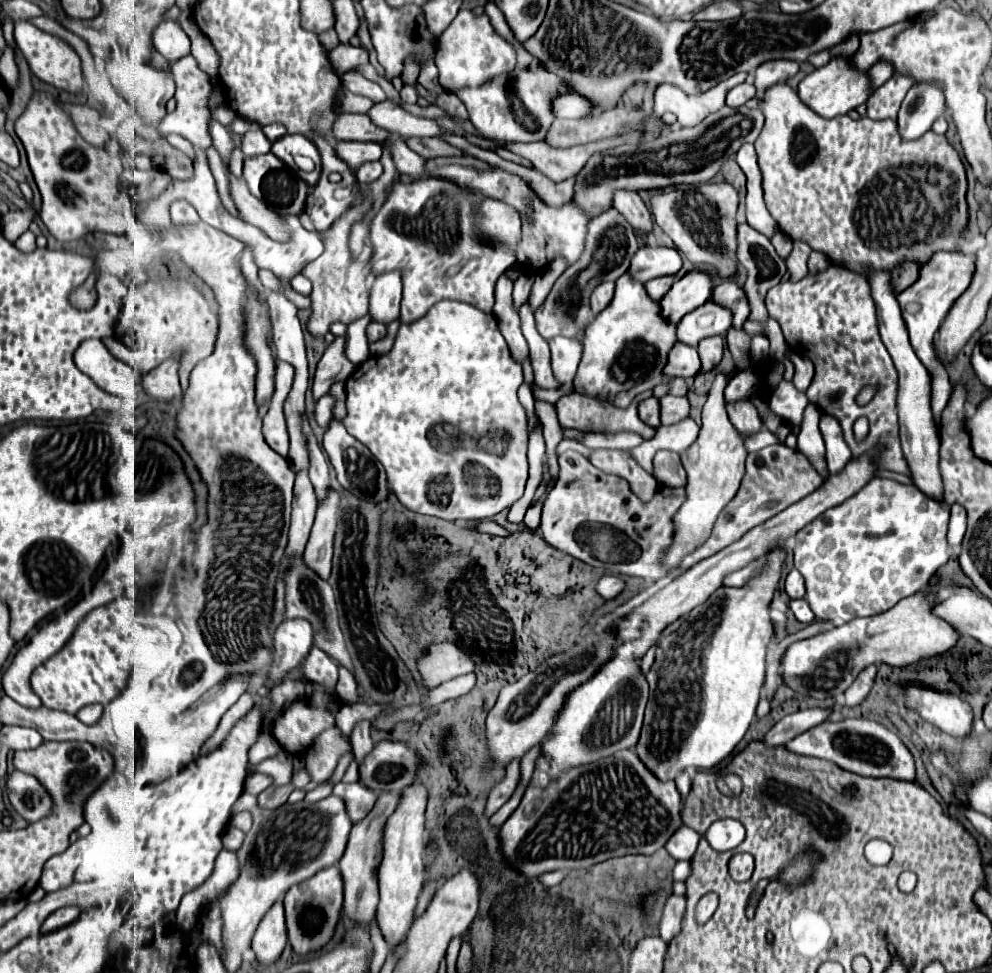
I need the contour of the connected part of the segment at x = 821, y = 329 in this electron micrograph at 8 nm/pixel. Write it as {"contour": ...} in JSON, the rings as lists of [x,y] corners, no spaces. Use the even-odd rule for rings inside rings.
{"contour":[[[830,264],[827,271],[807,275],[797,283],[777,283],[767,291],[765,303],[769,315],[779,323],[791,351],[815,363],[815,377],[805,395],[821,413],[833,415],[841,423],[853,457],[883,443],[885,449],[875,457],[877,463],[883,465],[883,469],[909,475],[897,439],[897,369],[879,337],[877,309],[869,281],[849,269]],[[867,385],[877,387],[877,391],[873,399],[861,407],[855,397]],[[835,395],[837,399],[833,399]],[[859,417],[867,417],[869,421],[869,433],[863,441],[857,441],[853,435],[853,423]]]}

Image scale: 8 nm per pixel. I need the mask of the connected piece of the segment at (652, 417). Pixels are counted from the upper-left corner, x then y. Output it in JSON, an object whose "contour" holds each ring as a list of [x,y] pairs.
{"contour":[[[649,397],[649,399],[639,403],[639,419],[647,425],[653,425],[653,427],[661,425],[661,421],[659,421],[659,401],[655,397]]]}

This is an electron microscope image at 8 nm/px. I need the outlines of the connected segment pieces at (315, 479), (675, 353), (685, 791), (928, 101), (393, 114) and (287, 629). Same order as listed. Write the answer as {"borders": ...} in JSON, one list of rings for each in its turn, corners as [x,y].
{"borders":[[[[303,415],[303,431],[309,437],[309,451],[311,451],[309,479],[313,483],[313,489],[315,489],[315,495],[317,495],[317,503],[321,503],[329,495],[329,489],[331,489],[331,483],[329,483],[329,465],[327,465],[327,459],[325,459],[323,451],[319,449],[317,441],[315,441],[315,435],[313,435],[313,431],[311,431],[305,415]]],[[[675,343],[673,349],[669,351],[667,365],[665,365],[663,373],[689,379],[689,377],[697,375],[699,367],[701,367],[701,361],[699,361],[697,349],[691,345],[685,345],[685,343]]],[[[681,772],[675,779],[675,783],[678,791],[681,794],[682,800],[684,800],[691,790],[692,780],[688,774],[688,772]]],[[[919,81],[903,99],[899,111],[899,131],[903,139],[917,139],[931,129],[937,117],[945,113],[945,95],[939,83]]],[[[383,101],[373,105],[367,111],[367,117],[371,119],[373,125],[397,133],[403,139],[407,137],[439,137],[445,131],[431,119],[423,119],[423,117],[415,117],[411,113],[407,113],[405,109],[397,107],[393,101]]],[[[285,619],[281,627],[277,627],[273,641],[275,641],[273,645],[275,653],[273,653],[273,663],[269,665],[267,671],[267,681],[265,681],[267,689],[287,679],[289,673],[303,663],[309,649],[313,647],[313,629],[309,627],[309,623],[305,623],[305,619],[303,621]]]]}

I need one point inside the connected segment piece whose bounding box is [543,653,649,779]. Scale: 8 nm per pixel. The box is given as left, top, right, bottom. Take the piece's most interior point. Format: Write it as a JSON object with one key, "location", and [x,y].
{"location":[604,715]}

